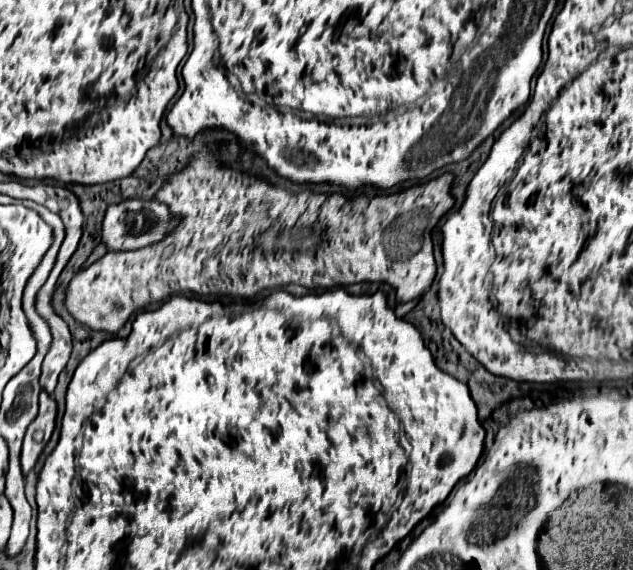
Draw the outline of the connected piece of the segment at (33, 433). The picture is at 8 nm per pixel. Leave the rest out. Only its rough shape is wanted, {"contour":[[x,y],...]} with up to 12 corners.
{"contour":[[43,390],[27,428],[23,474],[35,466],[55,428],[57,402]]}

